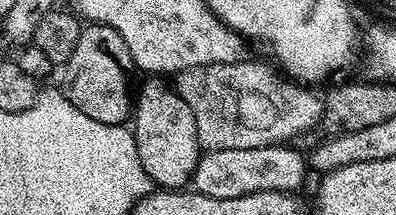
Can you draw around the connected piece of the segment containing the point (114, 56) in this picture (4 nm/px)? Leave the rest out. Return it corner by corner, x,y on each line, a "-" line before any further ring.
102,23
82,26
79,39
71,57
63,64
65,71
65,98
87,113
91,121
103,121
103,125
125,125
131,119
131,95
129,99
129,74
134,74
133,58
127,49
127,41

